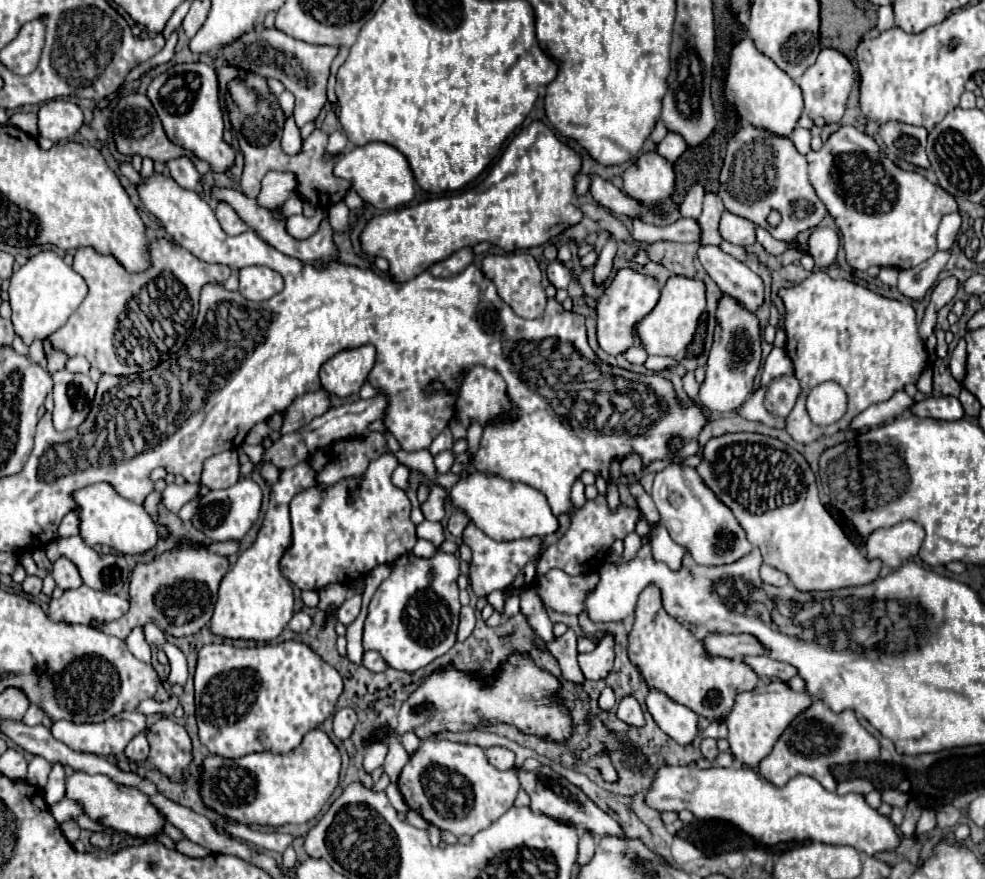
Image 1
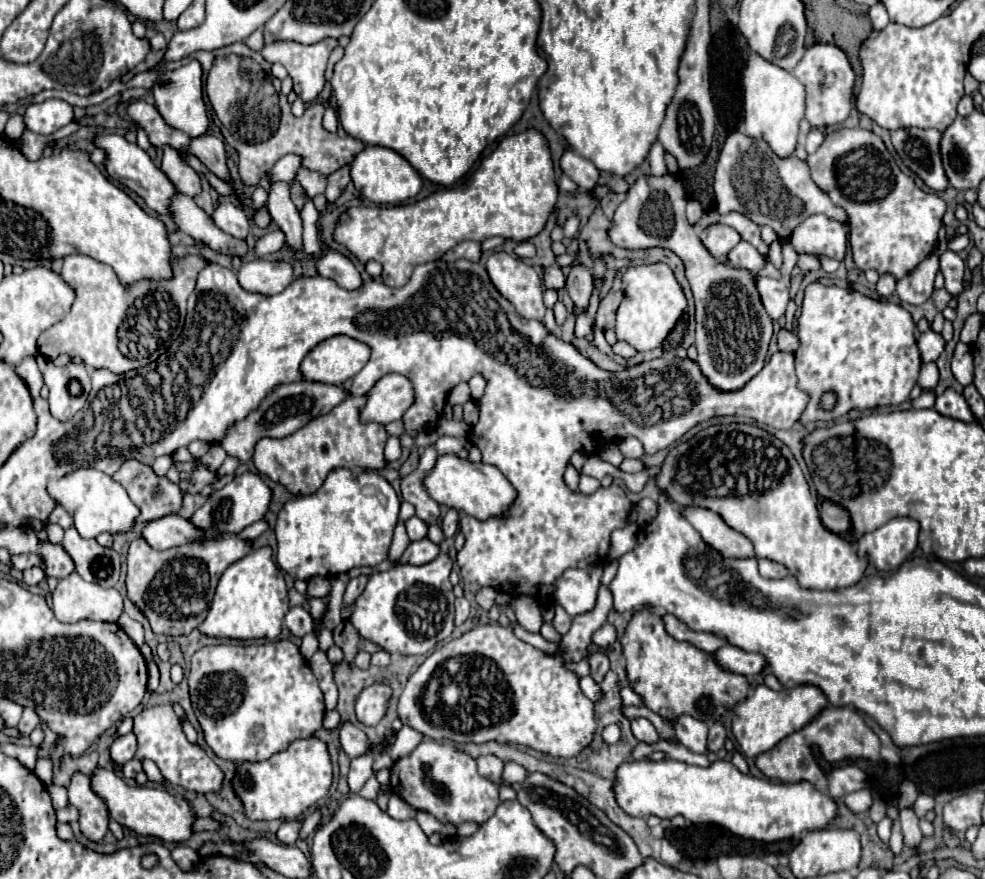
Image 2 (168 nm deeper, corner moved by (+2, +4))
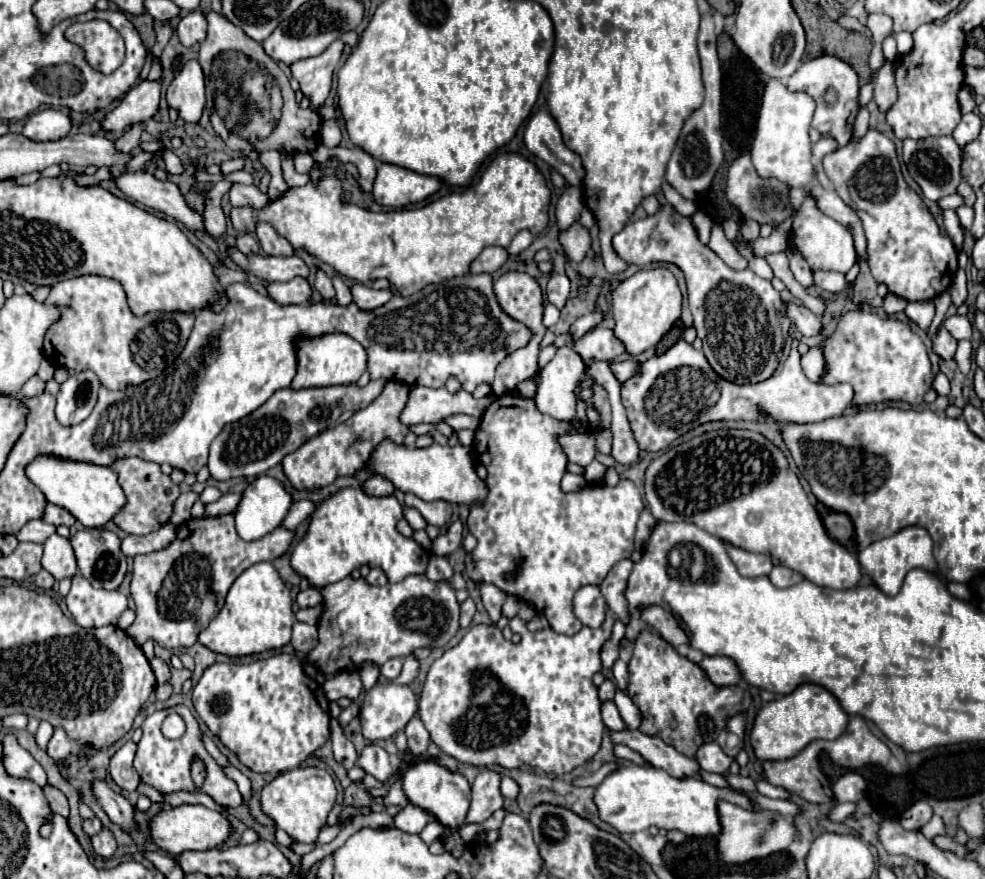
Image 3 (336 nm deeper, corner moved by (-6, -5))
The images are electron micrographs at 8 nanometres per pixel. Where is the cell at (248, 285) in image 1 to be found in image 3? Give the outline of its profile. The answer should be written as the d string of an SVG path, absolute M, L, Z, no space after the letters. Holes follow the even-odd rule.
M294 277L288 283L270 283L270 297L280 305L302 305L312 297L312 287L304 277Z

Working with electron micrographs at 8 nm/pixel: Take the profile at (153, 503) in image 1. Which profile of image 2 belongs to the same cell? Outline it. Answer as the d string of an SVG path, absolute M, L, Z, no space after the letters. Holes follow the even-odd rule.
M126 460L122 464L122 468L112 476L118 484L122 484L130 496L130 500L140 508L140 516L138 522L150 522L150 520L158 520L162 516L174 514L180 510L182 504L182 492L178 486L170 484L168 478L158 478L150 466L138 462L138 460Z

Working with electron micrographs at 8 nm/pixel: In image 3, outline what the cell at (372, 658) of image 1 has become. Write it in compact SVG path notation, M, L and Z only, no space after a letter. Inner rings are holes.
M402 657L388 659L388 661L386 661L386 663L380 667L380 675L384 675L386 679L396 679L396 677L400 675L402 663L404 663L404 659L402 659Z

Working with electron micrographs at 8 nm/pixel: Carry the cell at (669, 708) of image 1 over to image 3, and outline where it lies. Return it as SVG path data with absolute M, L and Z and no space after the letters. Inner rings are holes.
M712 741L712 743L702 745L702 747L698 749L696 761L700 763L700 767L702 767L704 771L724 775L734 759L732 759L730 755L726 755L726 753L720 749L720 745L718 745L716 741Z

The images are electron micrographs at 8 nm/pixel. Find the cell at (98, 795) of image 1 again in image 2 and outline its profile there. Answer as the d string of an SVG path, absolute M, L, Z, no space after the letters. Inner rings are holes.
M100 766L90 774L90 788L96 796L100 796L106 802L110 816L128 830L134 830L140 836L154 836L164 842L176 842L176 844L190 838L190 828L194 822L192 808L186 800L172 796L168 790L148 786L128 786L114 770L106 770Z

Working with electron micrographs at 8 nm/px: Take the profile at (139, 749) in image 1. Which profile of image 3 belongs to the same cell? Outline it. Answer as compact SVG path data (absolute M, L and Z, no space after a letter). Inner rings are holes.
M134 741L124 743L114 753L114 757L110 759L110 767L108 767L108 773L110 773L112 781L120 789L126 789L126 791L134 791L138 787L138 783L140 783L140 777L138 777L136 769L132 767L134 753L136 753L136 743Z

